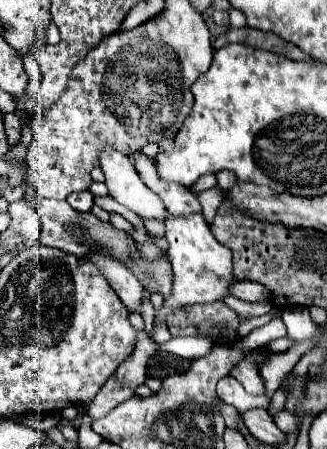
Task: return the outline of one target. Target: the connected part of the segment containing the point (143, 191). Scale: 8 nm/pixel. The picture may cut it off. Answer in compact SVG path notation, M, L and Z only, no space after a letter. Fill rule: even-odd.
M104 146L100 152L100 168L106 176L108 194L116 202L128 206L142 218L164 218L166 208L162 200L140 180L130 156L118 152L112 146Z

